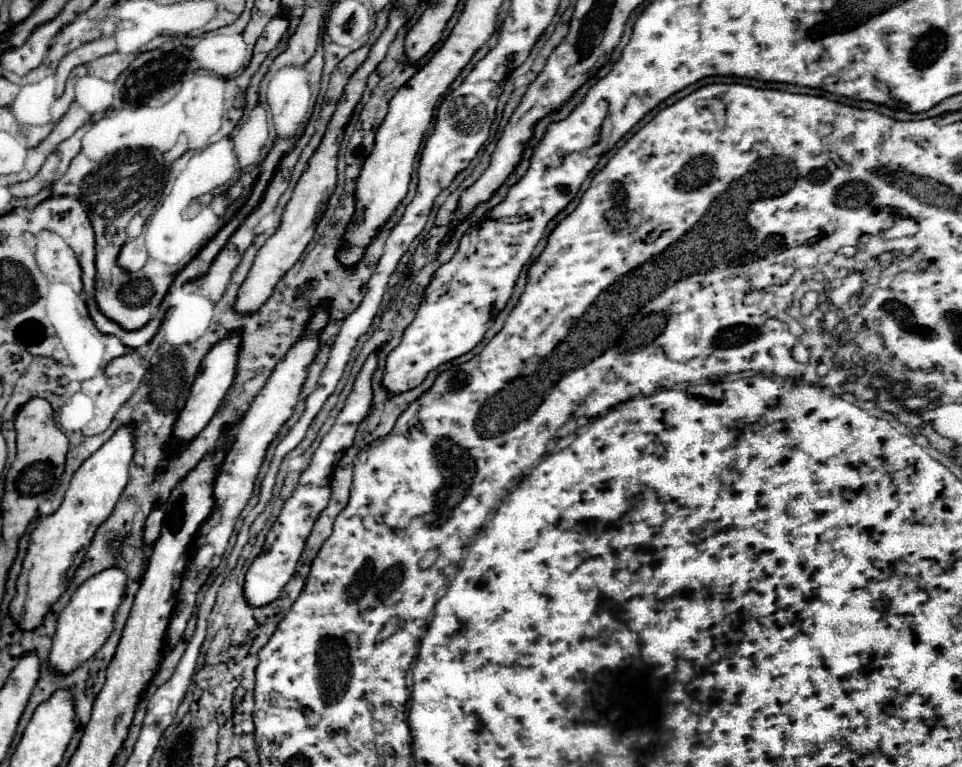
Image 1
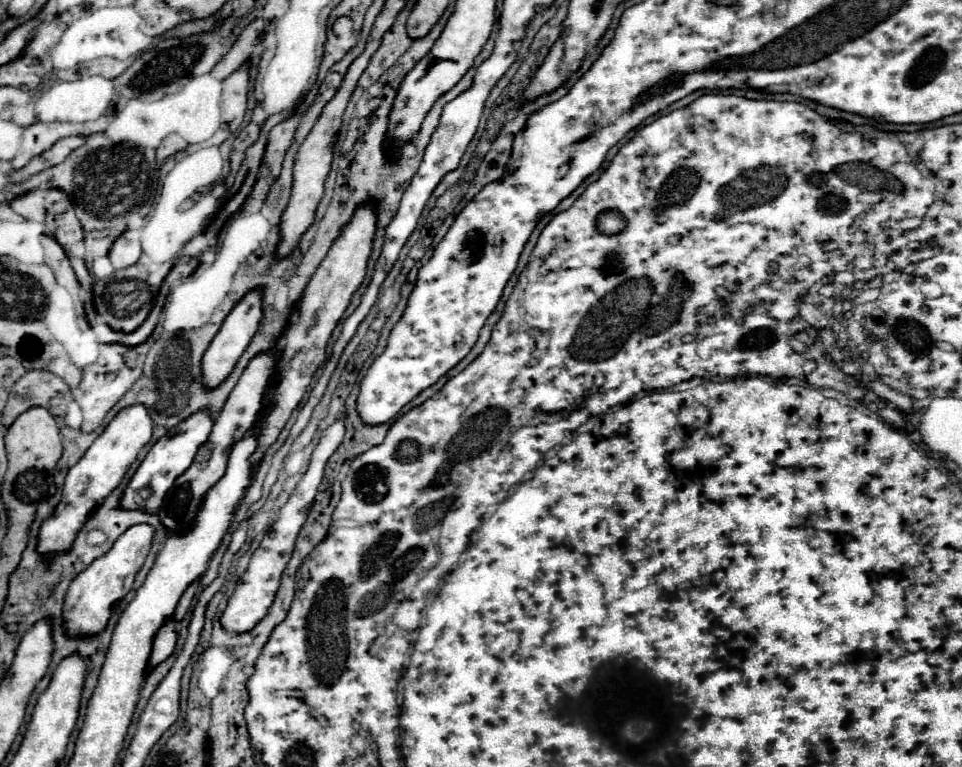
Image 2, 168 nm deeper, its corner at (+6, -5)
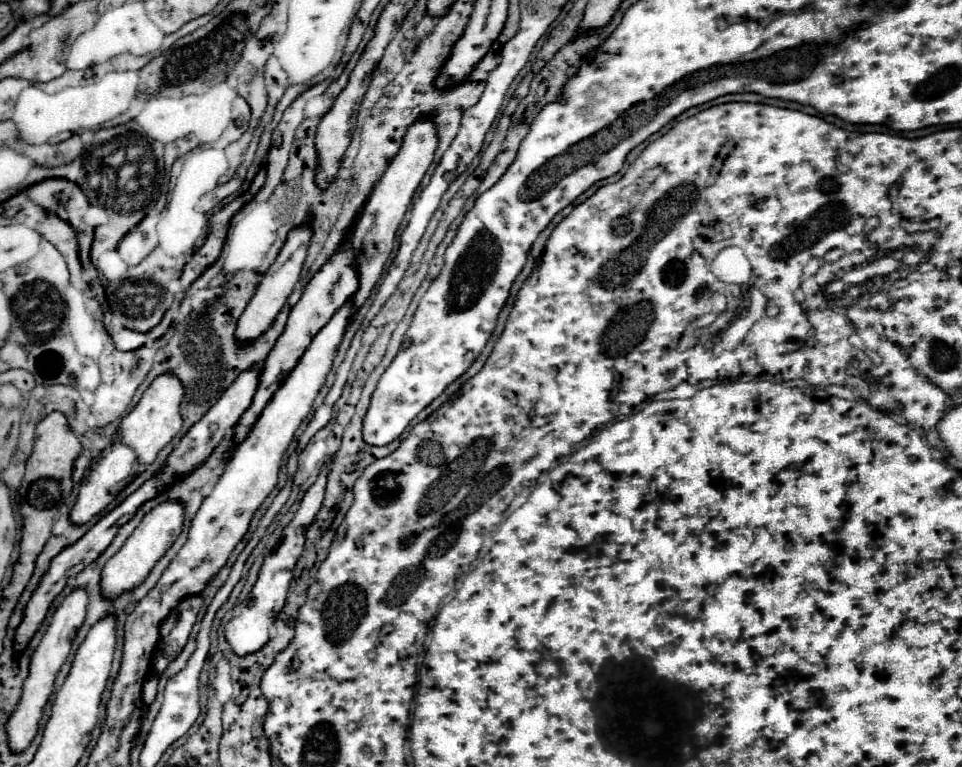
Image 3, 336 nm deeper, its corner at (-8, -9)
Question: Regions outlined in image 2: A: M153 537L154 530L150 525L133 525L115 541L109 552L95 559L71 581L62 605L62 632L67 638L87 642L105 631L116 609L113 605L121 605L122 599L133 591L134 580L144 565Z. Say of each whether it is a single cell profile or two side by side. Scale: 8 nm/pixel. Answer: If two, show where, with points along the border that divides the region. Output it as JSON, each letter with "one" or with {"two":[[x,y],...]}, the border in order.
{"A":"one"}

